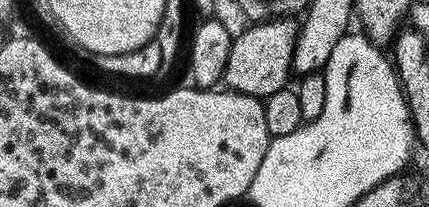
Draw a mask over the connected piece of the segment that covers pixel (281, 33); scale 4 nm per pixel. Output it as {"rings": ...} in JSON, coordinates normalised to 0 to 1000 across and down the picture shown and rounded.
{"rings":[[[636,92],[587,111],[576,130],[580,140],[548,164],[536,227],[536,285],[527,285],[520,406],[550,449],[613,478],[674,406],[695,121],[681,92]]]}

